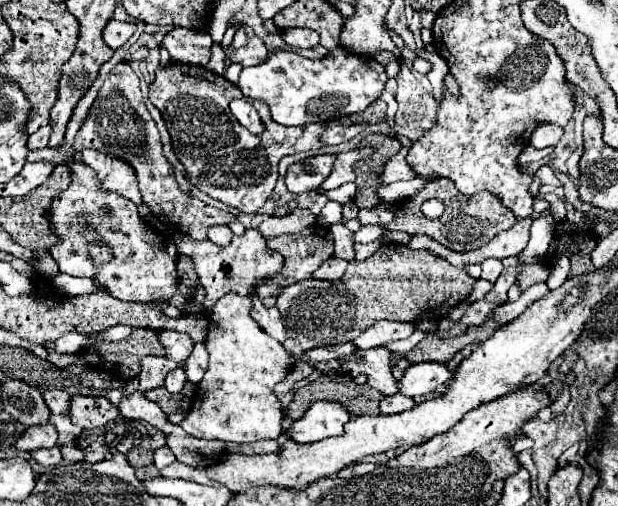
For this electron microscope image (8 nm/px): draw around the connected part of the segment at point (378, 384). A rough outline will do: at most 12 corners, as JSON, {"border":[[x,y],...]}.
{"border":[[387,348],[357,350],[361,362],[341,362],[343,372],[367,374],[369,386],[391,396],[397,382]]}

